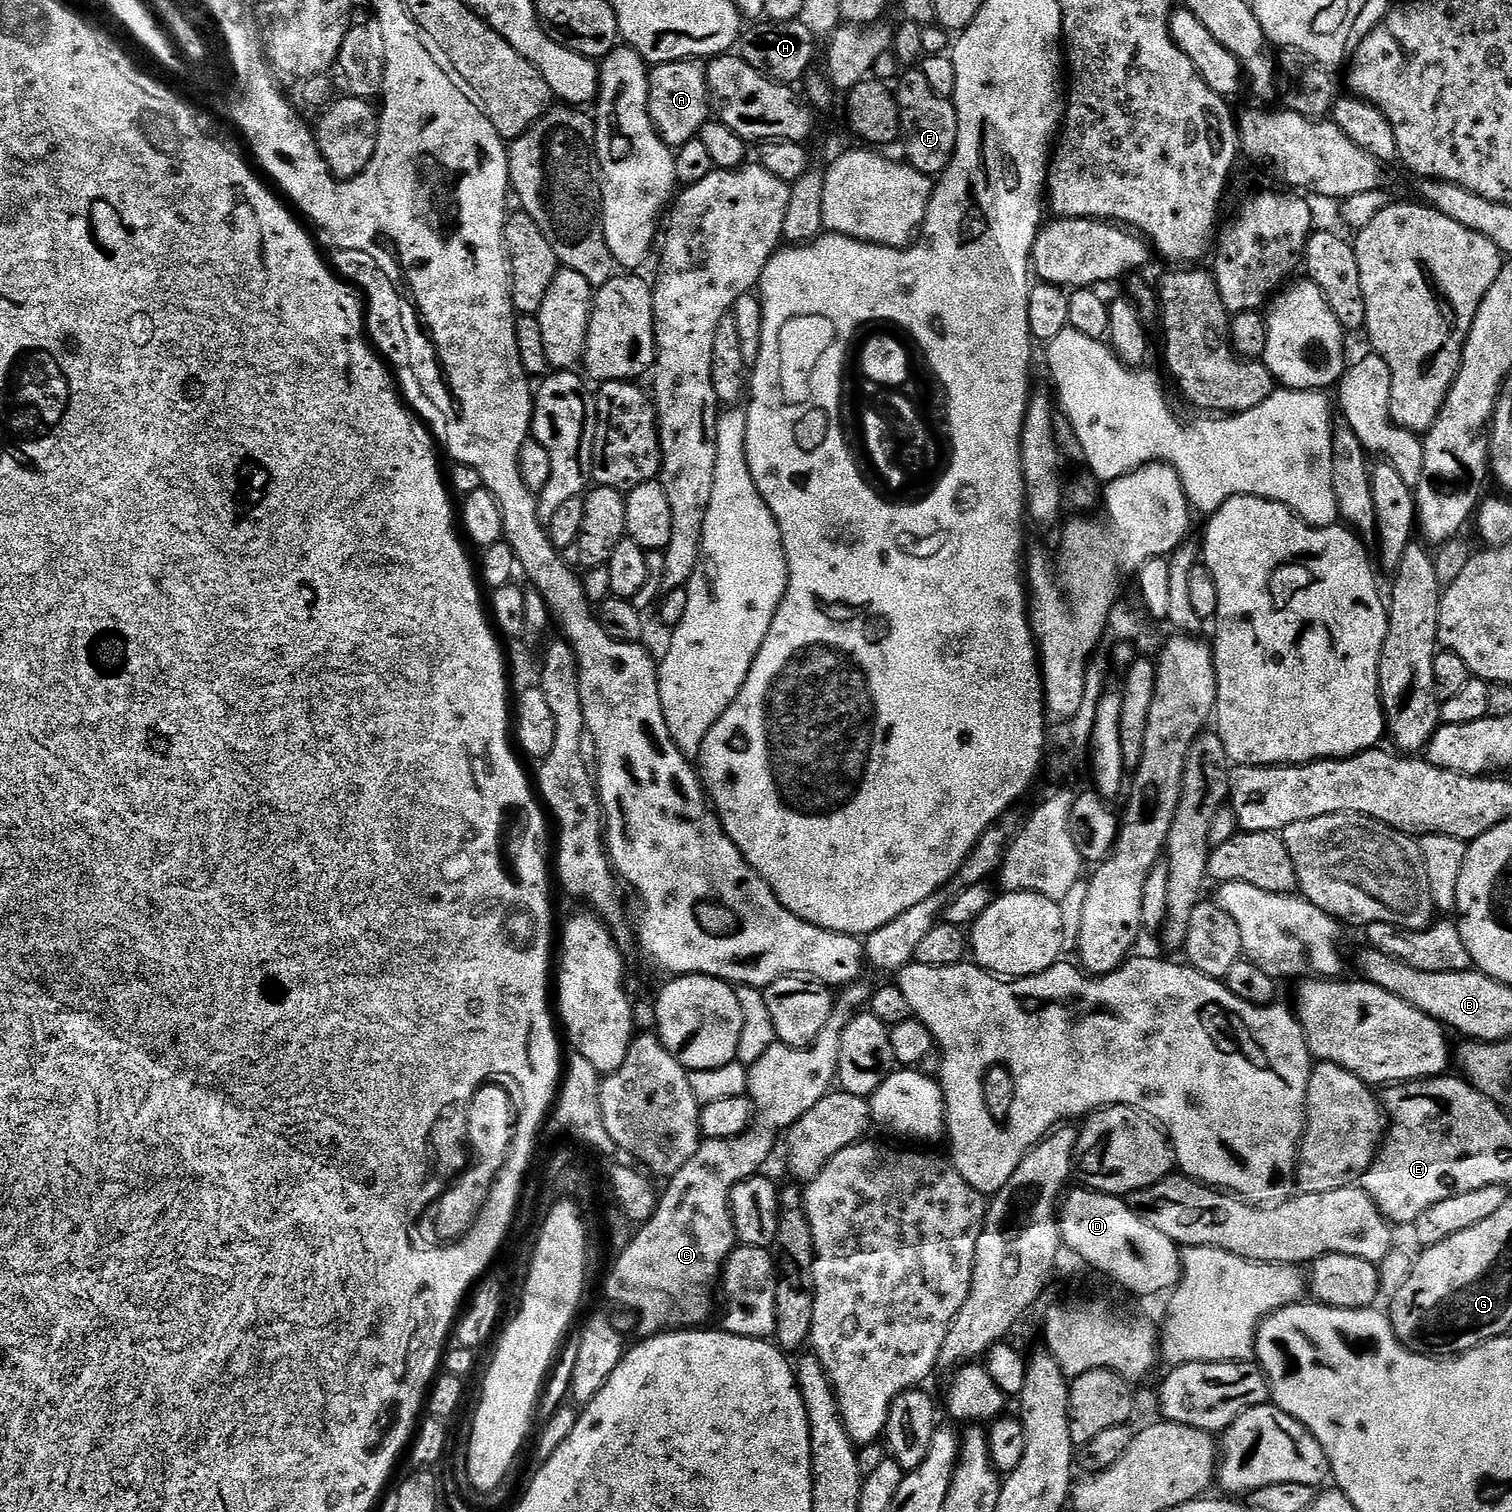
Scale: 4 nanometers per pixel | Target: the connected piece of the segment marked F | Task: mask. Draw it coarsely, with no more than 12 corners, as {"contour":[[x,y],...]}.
{"contour":[[926,74],[895,85],[907,163],[936,178],[956,149],[956,105]]}

